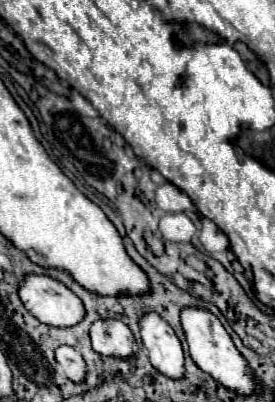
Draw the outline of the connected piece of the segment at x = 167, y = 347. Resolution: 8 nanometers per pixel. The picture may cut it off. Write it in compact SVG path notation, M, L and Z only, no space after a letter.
M145 314L141 318L141 336L155 370L171 380L185 378L185 354L181 340L165 320L157 314Z

